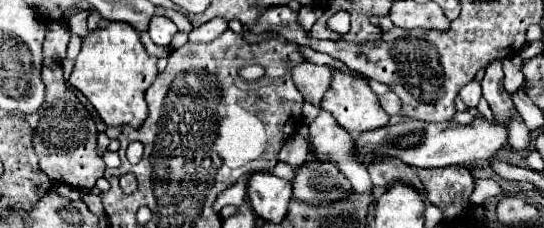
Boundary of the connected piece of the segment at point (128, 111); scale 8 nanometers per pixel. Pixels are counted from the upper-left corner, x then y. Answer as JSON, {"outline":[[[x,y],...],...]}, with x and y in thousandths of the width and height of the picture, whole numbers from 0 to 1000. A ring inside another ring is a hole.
{"outline":[[[195,96],[195,114],[165,132],[154,167],[125,360],[169,447],[199,553],[239,544],[257,561],[272,482],[265,404],[283,360],[287,325],[287,254],[268,237],[254,140],[235,96]]]}

